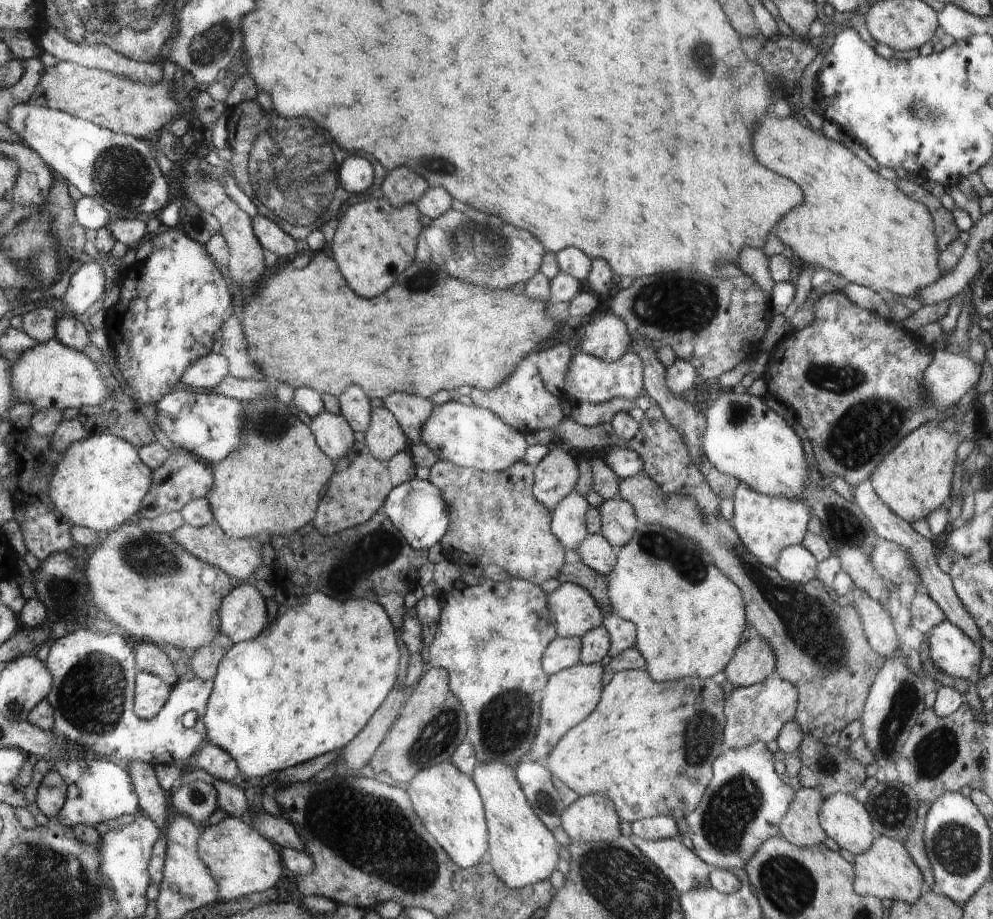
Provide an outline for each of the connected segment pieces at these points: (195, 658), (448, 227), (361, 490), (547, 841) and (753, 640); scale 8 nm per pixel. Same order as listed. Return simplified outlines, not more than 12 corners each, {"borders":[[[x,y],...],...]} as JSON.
{"borders":[[[220,633],[191,654],[190,673],[212,681],[233,642]],[[452,209],[416,260],[468,283],[528,282],[546,252],[496,216]],[[355,441],[316,514],[320,534],[371,520],[414,478],[410,452],[381,461]],[[477,763],[486,860],[512,889],[549,879],[561,846],[515,768]],[[762,637],[739,642],[724,670],[728,687],[766,681],[776,654]]]}

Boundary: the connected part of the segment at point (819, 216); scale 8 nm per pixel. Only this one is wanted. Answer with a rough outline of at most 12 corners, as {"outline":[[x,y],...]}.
{"outline":[[795,114],[756,158],[804,186],[775,235],[901,300],[943,275],[931,211]]}

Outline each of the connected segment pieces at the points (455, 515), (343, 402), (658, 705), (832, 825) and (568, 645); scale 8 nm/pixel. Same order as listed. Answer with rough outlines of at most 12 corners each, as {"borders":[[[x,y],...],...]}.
{"borders":[[[438,459],[444,559],[540,585],[564,546],[534,496],[536,465],[485,472]],[[360,386],[339,397],[341,415],[356,432],[371,421],[370,399]],[[619,671],[547,769],[626,822],[686,818],[722,752],[710,677]],[[853,796],[823,802],[820,826],[839,848],[873,845],[870,812]],[[580,637],[554,638],[542,665],[549,677],[578,664]]]}

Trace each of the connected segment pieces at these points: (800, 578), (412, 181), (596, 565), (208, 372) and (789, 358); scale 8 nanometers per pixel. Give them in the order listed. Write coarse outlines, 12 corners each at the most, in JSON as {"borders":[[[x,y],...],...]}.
{"borders":[[[800,545],[782,550],[775,569],[791,583],[816,578],[819,560]],[[408,168],[391,170],[383,196],[400,208],[418,201],[426,180]],[[601,532],[588,533],[575,551],[580,562],[604,576],[617,550]],[[222,353],[207,354],[190,366],[181,381],[214,391],[229,374]],[[845,292],[770,352],[826,482],[866,481],[930,406],[926,346]]]}

